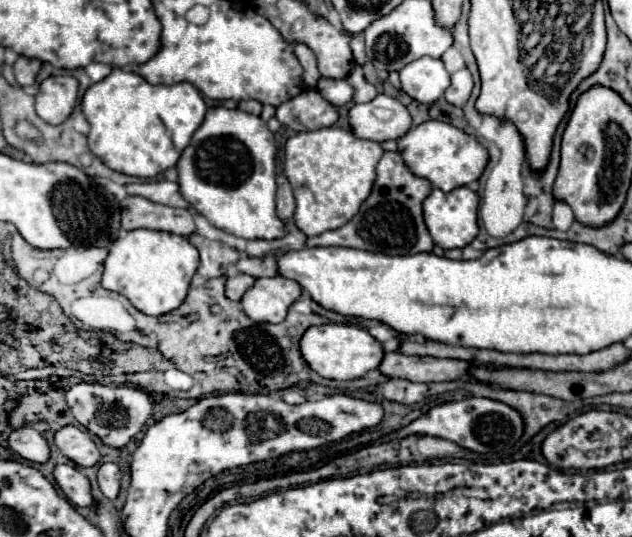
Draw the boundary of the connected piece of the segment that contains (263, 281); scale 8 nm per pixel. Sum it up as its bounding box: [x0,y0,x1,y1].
[242,276,302,324]

